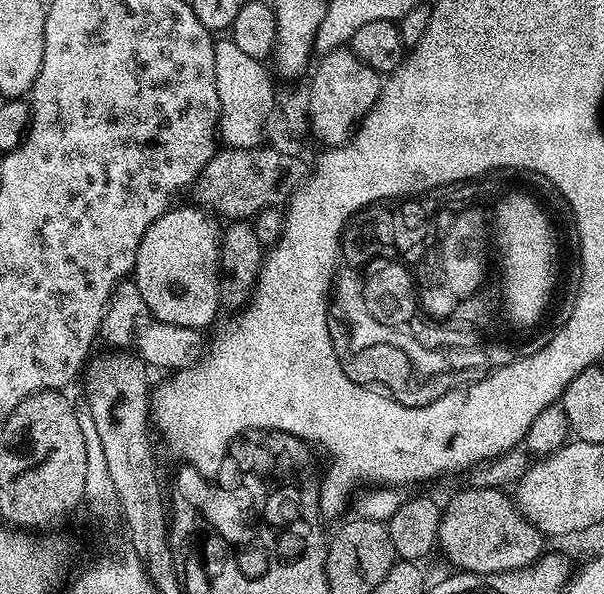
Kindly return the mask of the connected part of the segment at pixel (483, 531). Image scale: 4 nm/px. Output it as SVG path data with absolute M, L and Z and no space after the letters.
M466 487L466 491L459 492L449 504L444 504L437 538L440 550L445 550L446 555L457 566L454 568L475 575L494 575L504 571L518 571L537 562L546 550L546 536L531 521L525 519L516 502L510 496L508 499L506 492L500 487Z

